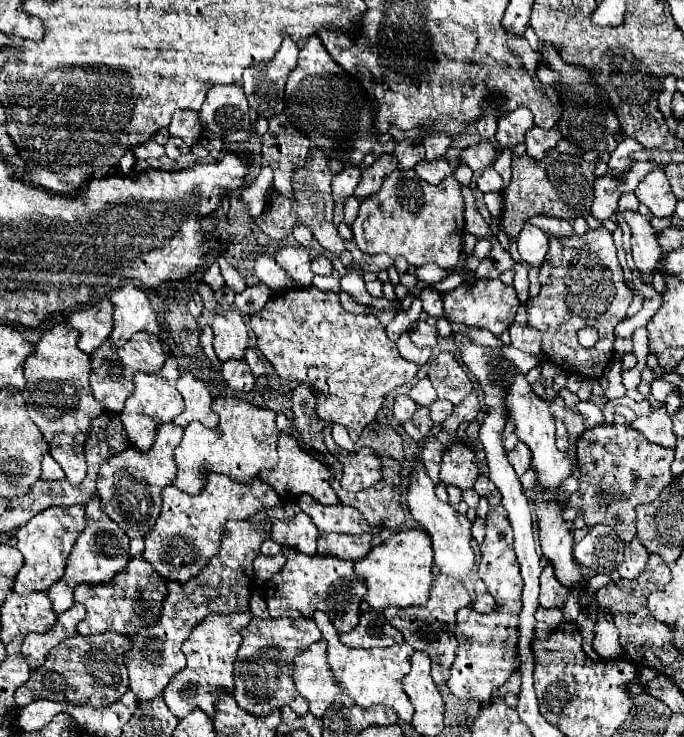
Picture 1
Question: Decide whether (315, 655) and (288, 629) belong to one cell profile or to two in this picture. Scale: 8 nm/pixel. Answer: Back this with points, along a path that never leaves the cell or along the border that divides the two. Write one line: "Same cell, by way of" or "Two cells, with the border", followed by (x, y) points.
Two cells, with the border (308, 712), (308, 701), (297, 691), (293, 681), (294, 660), (297, 658), (297, 655), (301, 655), (303, 651), (306, 651), (307, 647), (322, 640)

